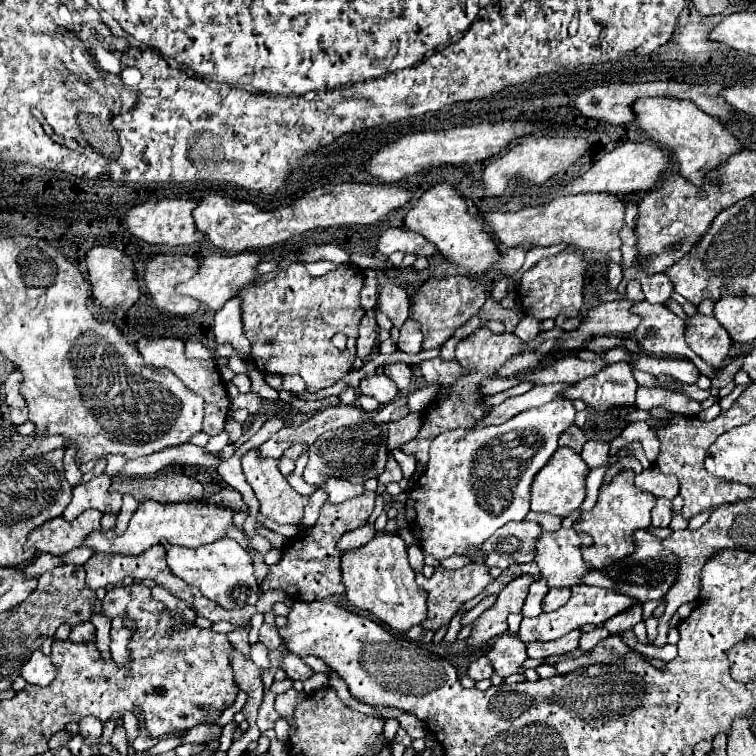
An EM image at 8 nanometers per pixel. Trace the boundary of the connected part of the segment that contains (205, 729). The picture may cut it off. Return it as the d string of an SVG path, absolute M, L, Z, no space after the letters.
M205 722L201 726L195 726L191 730L187 730L185 734L179 736L181 742L209 742L209 740L215 740L221 736L221 726L215 724L215 722Z

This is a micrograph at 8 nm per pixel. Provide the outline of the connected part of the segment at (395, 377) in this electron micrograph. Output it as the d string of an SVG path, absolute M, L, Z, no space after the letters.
M405 362L399 364L385 364L383 366L383 374L389 376L399 390L405 390L409 386L409 378L411 378L411 368Z

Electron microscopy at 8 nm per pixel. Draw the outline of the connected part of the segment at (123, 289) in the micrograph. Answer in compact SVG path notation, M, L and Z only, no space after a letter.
M93 246L85 256L89 268L89 282L95 302L101 308L109 308L113 312L127 312L139 298L139 286L135 280L135 266L127 254L117 250L115 246Z

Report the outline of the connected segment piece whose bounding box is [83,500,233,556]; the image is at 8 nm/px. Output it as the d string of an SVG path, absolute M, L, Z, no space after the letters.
M145 500L135 510L133 518L129 520L129 526L123 534L117 534L111 530L97 530L91 532L83 546L91 548L93 552L109 552L109 554L127 554L137 556L139 552L149 550L151 546L159 544L161 540L167 540L169 544L177 546L189 546L197 548L203 544L211 544L225 536L227 526L231 524L233 510L221 508L215 504L199 504L199 502L185 502L185 504L157 504L155 500Z

